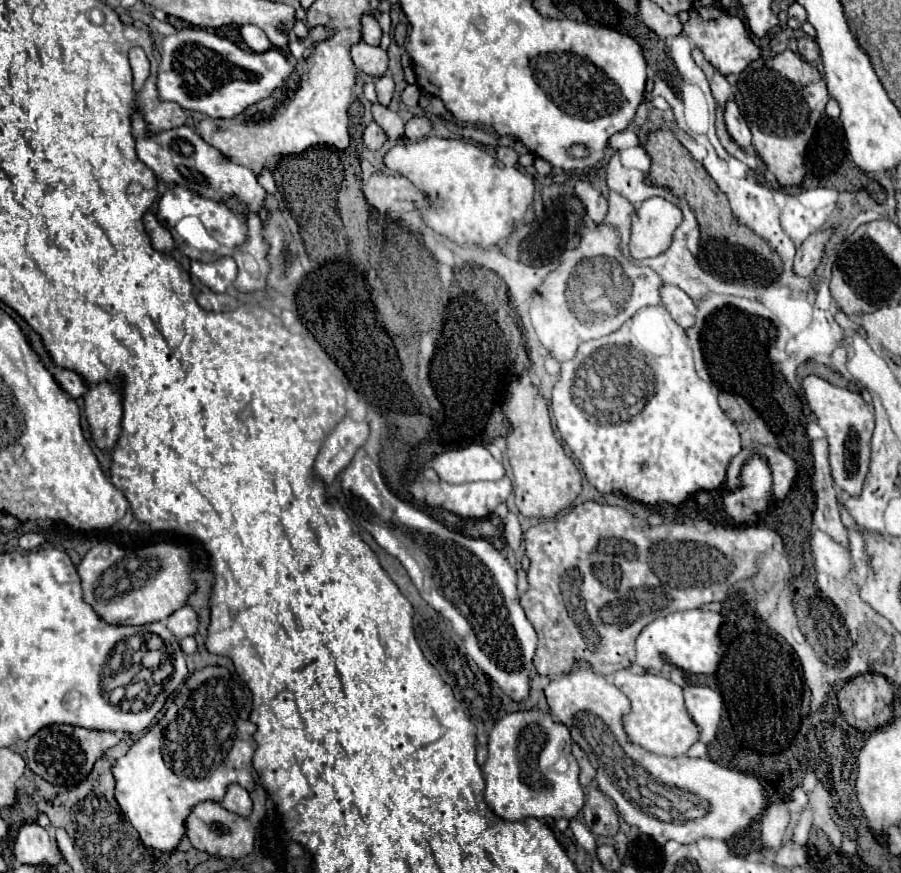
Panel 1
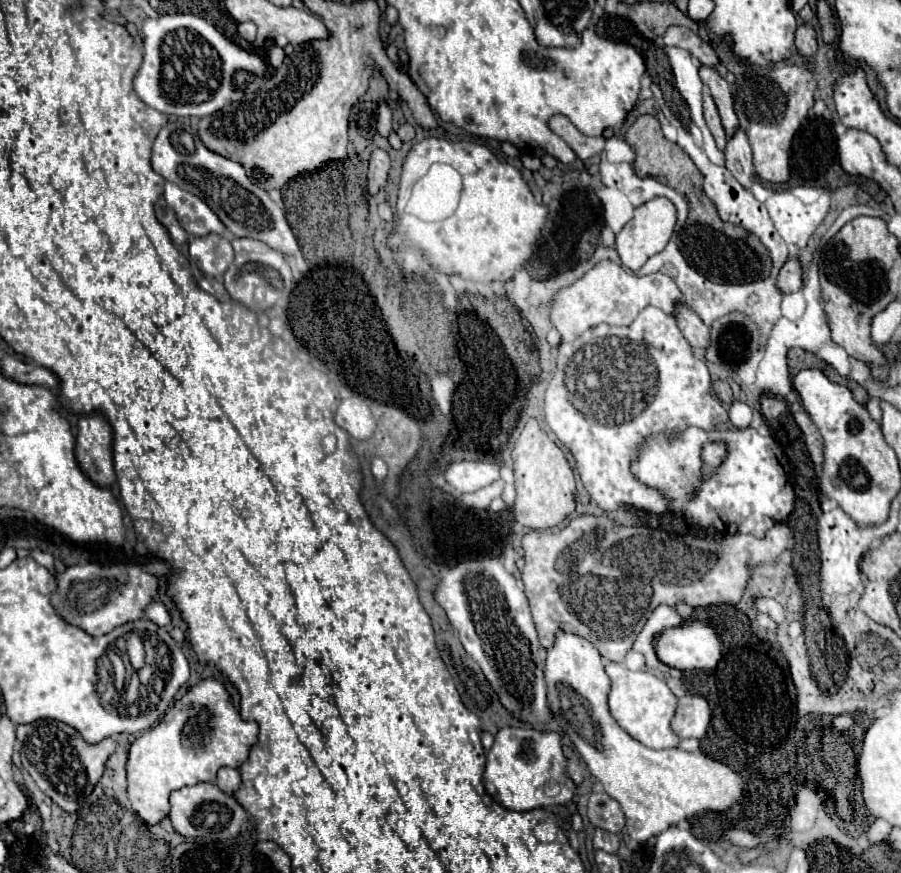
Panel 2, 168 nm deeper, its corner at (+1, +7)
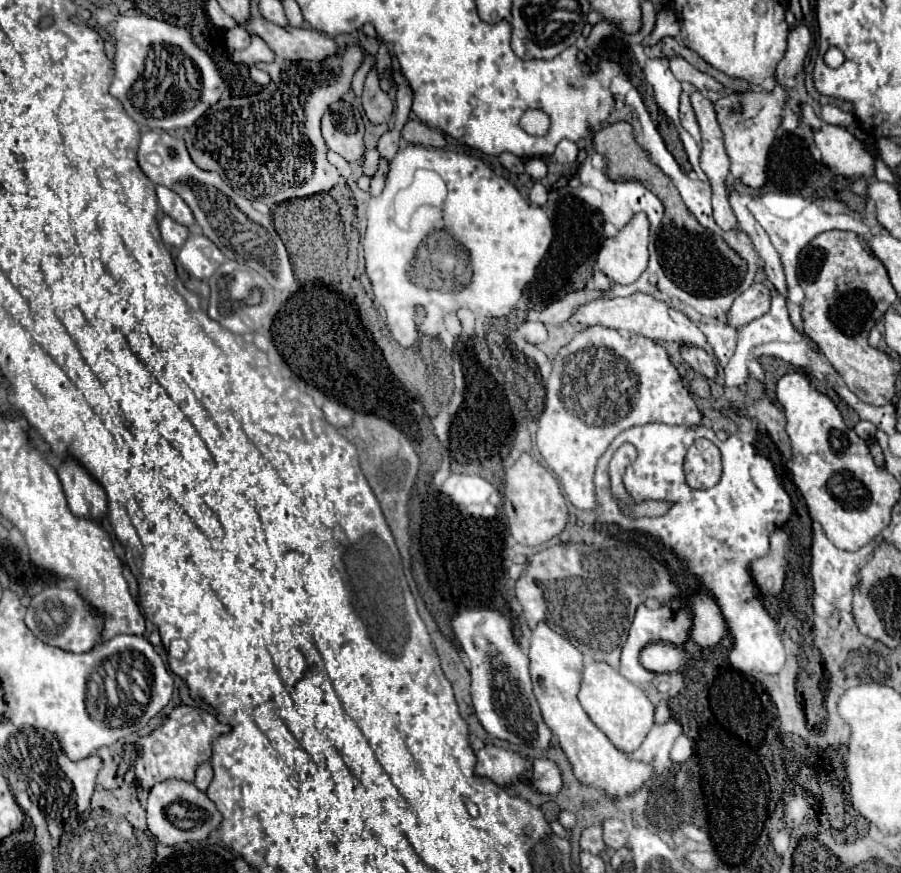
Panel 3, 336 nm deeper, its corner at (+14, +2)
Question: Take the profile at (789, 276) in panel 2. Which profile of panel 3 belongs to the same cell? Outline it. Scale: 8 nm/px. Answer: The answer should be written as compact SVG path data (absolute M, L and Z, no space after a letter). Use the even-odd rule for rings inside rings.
M757 282L751 288L747 288L741 296L737 296L737 300L729 310L729 324L741 328L751 320L767 314L769 306L771 306L771 288L765 282Z

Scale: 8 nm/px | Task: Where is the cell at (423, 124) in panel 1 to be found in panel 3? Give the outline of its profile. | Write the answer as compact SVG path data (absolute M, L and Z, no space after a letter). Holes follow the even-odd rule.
M389 130L389 132L385 132L385 134L379 138L377 148L379 148L379 152L381 152L383 158L393 160L393 156L395 156L397 150L399 150L399 138L401 138L399 130Z

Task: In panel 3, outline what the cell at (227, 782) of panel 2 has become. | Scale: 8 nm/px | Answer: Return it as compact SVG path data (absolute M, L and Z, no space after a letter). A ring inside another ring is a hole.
M205 762L205 764L201 764L201 766L197 768L195 786L197 786L199 790L203 790L203 792L205 792L205 790L209 788L211 780L213 780L213 768L211 768L211 764L209 764L209 762Z

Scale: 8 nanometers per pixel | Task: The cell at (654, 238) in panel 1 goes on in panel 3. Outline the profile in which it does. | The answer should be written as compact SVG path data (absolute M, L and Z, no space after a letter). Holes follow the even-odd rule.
M635 214L629 224L625 224L617 236L605 238L599 256L597 268L605 272L613 282L631 284L647 268L649 260L649 220L645 214Z

